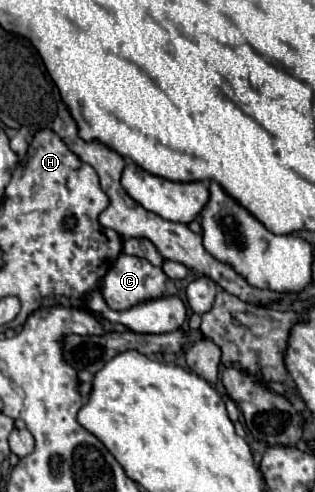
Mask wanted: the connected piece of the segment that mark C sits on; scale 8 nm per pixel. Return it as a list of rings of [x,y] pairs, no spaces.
[[[121,254],[117,258],[117,262],[113,264],[113,268],[109,270],[109,274],[105,276],[105,280],[101,282],[101,294],[103,294],[103,298],[111,310],[123,312],[123,310],[129,310],[141,302],[161,298],[165,294],[167,280],[169,280],[167,274],[159,266],[153,266],[149,260],[139,258],[139,256]]]

